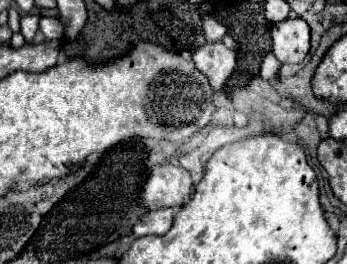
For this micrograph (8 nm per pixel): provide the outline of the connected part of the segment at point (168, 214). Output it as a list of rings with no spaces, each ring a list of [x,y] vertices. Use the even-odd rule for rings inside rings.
[[[158,209],[158,211],[148,211],[136,225],[134,225],[134,235],[144,237],[144,235],[164,235],[174,221],[174,209]]]

